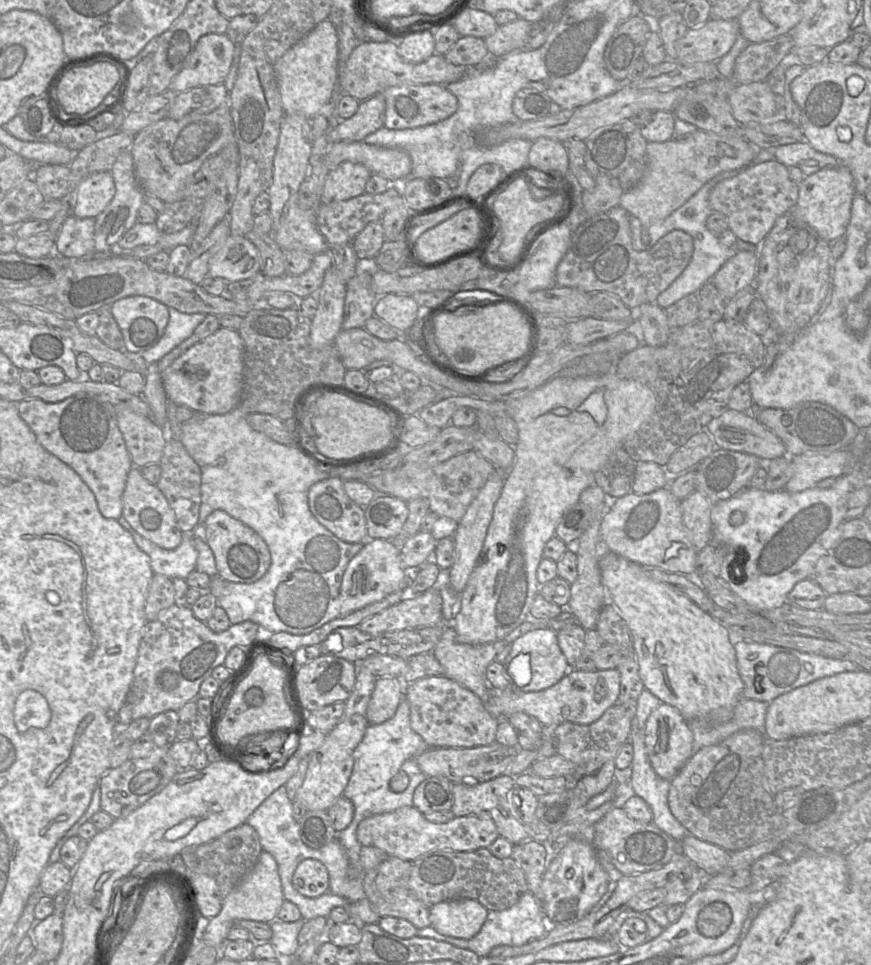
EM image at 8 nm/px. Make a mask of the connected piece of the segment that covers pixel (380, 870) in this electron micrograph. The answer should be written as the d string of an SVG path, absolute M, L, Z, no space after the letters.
M389 856L375 868L364 871L363 888L372 909L382 917L395 917L409 921L415 928L431 926L430 908L427 908L413 893L409 878L413 862Z

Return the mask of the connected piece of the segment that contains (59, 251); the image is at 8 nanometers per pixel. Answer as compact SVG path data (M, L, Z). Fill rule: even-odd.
M67 217L55 240L54 253L65 258L81 258L95 252L95 218Z

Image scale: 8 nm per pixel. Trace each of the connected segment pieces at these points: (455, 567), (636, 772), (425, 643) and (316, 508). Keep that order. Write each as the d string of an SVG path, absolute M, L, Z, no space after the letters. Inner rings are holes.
M495 469L495 472L490 476L478 495L470 503L465 515L457 522L457 527L452 537L454 542L454 558L448 570L448 584L458 594L461 594L465 589L469 577L479 560L487 530L492 520L494 506L500 496L504 479L504 471Z
M632 719L629 743L633 747L631 769L631 794L641 797L651 808L652 822L670 837L682 841L690 834L674 817L668 805L671 780L659 777L654 771L645 748L644 729Z
M442 626L406 629L371 635L362 632L357 627L340 627L333 630L319 645L322 655L343 658L352 663L372 655L392 655L408 659L416 654L431 652L439 641L443 631Z
M339 477L313 484L308 491L308 504L317 521L340 540L360 543L367 535L365 507L349 498Z

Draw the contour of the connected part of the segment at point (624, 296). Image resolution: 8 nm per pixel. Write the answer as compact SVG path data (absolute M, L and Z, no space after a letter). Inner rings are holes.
M617 205L602 213L587 218L583 223L581 223L576 228L576 230L572 232L569 247L556 269L556 285L560 287L577 288L585 293L607 292L618 297L628 308L637 309L639 306L645 303L656 303L657 297L664 290L666 290L686 268L689 261L691 260L692 254L693 254L693 239L688 233L682 230L673 230L668 234L666 234L665 236L663 236L655 245L653 245L649 249L643 251L636 251L632 246L632 238L630 230L630 214L627 210Z

